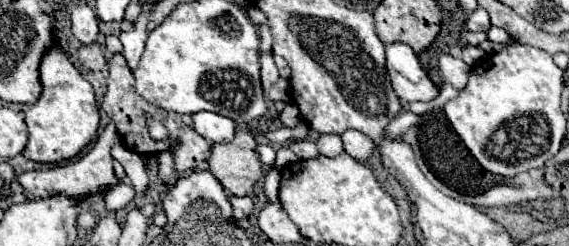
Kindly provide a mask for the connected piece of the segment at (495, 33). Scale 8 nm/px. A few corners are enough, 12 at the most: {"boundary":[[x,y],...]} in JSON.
{"boundary":[[491,27],[487,31],[489,41],[515,45],[517,39],[511,37],[501,27]]}

